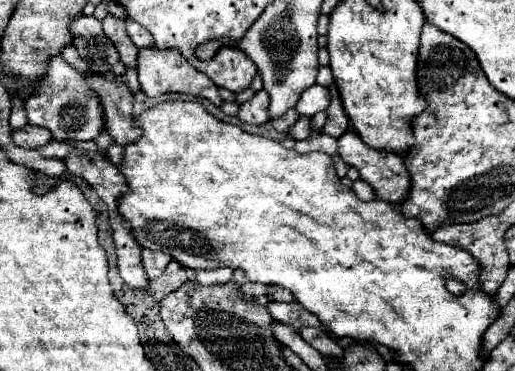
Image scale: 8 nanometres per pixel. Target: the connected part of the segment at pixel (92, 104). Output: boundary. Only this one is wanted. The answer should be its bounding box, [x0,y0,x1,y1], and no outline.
[25,57,105,143]

